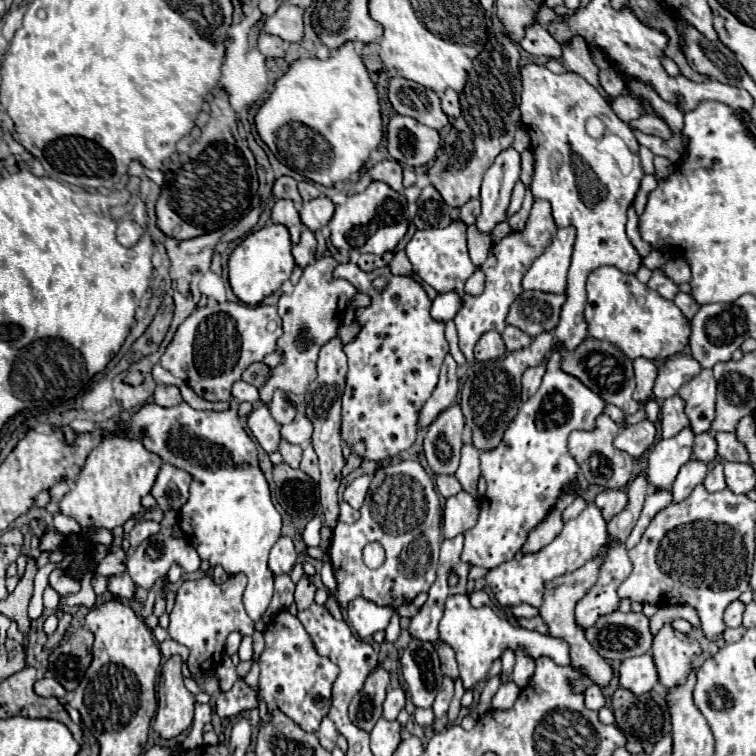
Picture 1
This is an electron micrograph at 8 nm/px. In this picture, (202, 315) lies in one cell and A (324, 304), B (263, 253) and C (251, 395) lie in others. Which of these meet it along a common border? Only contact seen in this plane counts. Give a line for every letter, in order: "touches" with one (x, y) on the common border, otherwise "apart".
A: touches (282, 327)
B: touches (249, 304)
C: touches (231, 387)

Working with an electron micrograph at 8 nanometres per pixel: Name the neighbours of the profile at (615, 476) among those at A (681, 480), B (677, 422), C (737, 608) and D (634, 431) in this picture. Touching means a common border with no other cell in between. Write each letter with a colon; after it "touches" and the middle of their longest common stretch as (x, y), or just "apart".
A: apart
B: apart
C: apart
D: touches (620, 449)

